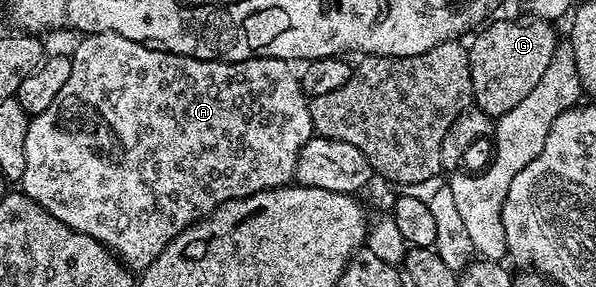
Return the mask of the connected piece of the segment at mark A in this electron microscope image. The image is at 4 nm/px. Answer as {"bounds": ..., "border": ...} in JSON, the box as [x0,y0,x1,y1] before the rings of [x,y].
{"bounds":[19,33,313,271],"border":[[[90,33],[82,36],[69,57],[71,75],[63,83],[63,91],[55,95],[47,111],[36,114],[30,120],[27,131],[27,167],[19,182],[20,192],[25,193],[39,207],[43,207],[59,223],[67,223],[83,235],[91,235],[116,253],[130,270],[144,271],[173,239],[191,225],[214,213],[220,205],[240,197],[250,197],[259,191],[279,189],[294,180],[293,172],[299,159],[299,151],[313,136],[310,98],[305,96],[294,66],[274,57],[252,57],[246,61],[204,61],[171,53],[164,47],[154,47],[143,41],[123,39],[118,33]]]}

